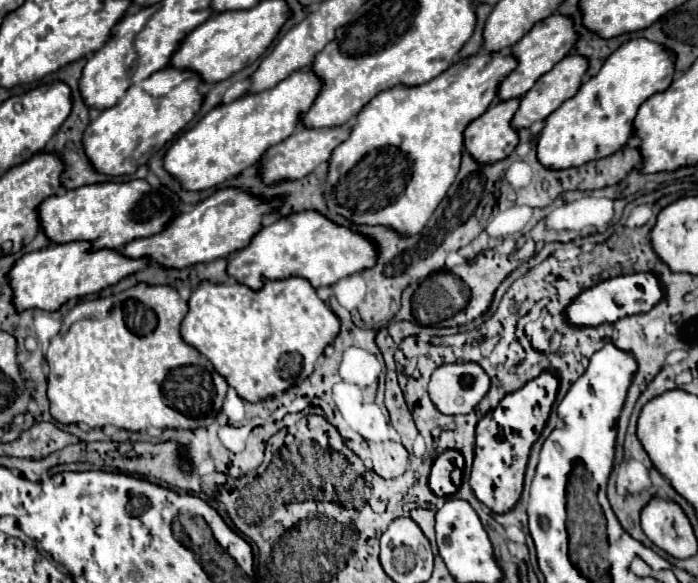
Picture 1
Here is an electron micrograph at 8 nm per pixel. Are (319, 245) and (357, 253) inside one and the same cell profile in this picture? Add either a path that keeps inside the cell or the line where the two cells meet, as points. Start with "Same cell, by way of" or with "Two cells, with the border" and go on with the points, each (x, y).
Same cell, by way of (339, 240)

